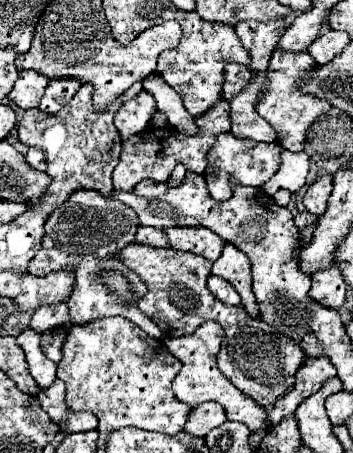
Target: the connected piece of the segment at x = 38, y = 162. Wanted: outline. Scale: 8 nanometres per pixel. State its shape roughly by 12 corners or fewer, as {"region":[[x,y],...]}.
{"region":[[30,148],[26,162],[44,172],[46,160],[44,152],[38,148]]}

